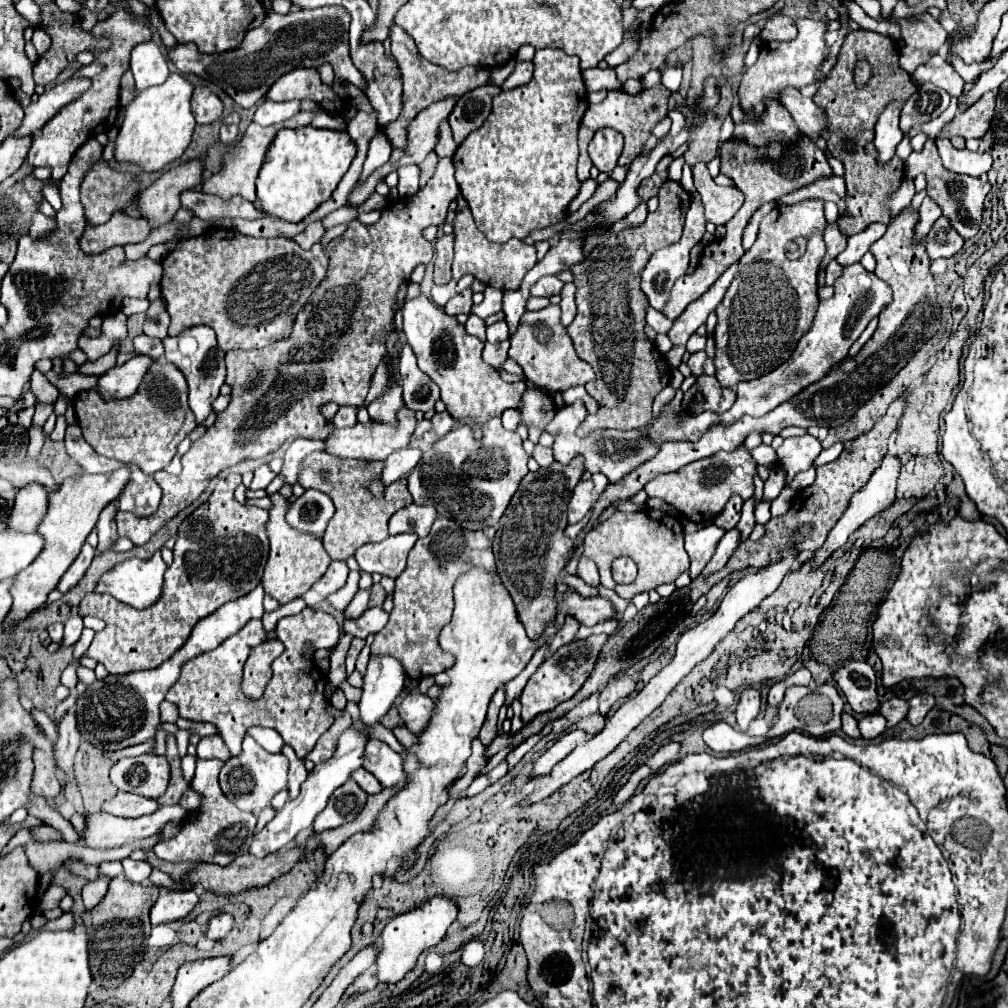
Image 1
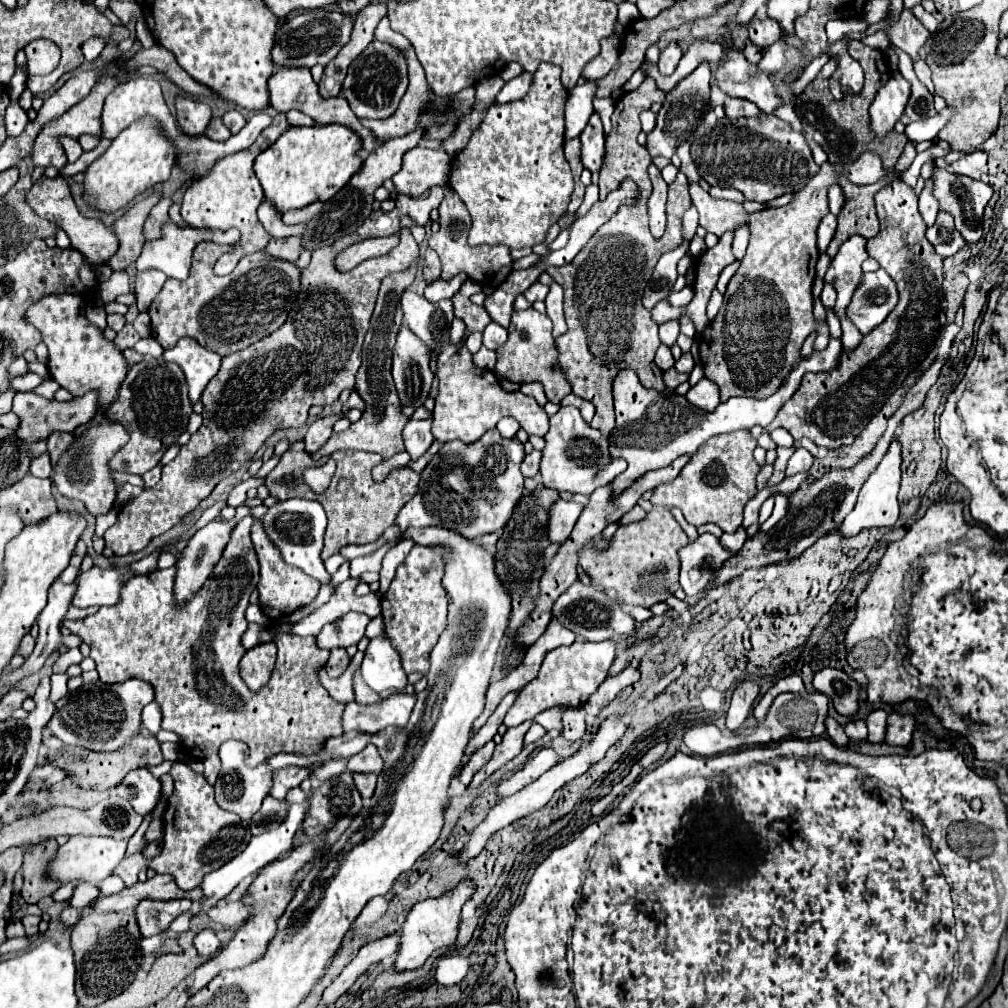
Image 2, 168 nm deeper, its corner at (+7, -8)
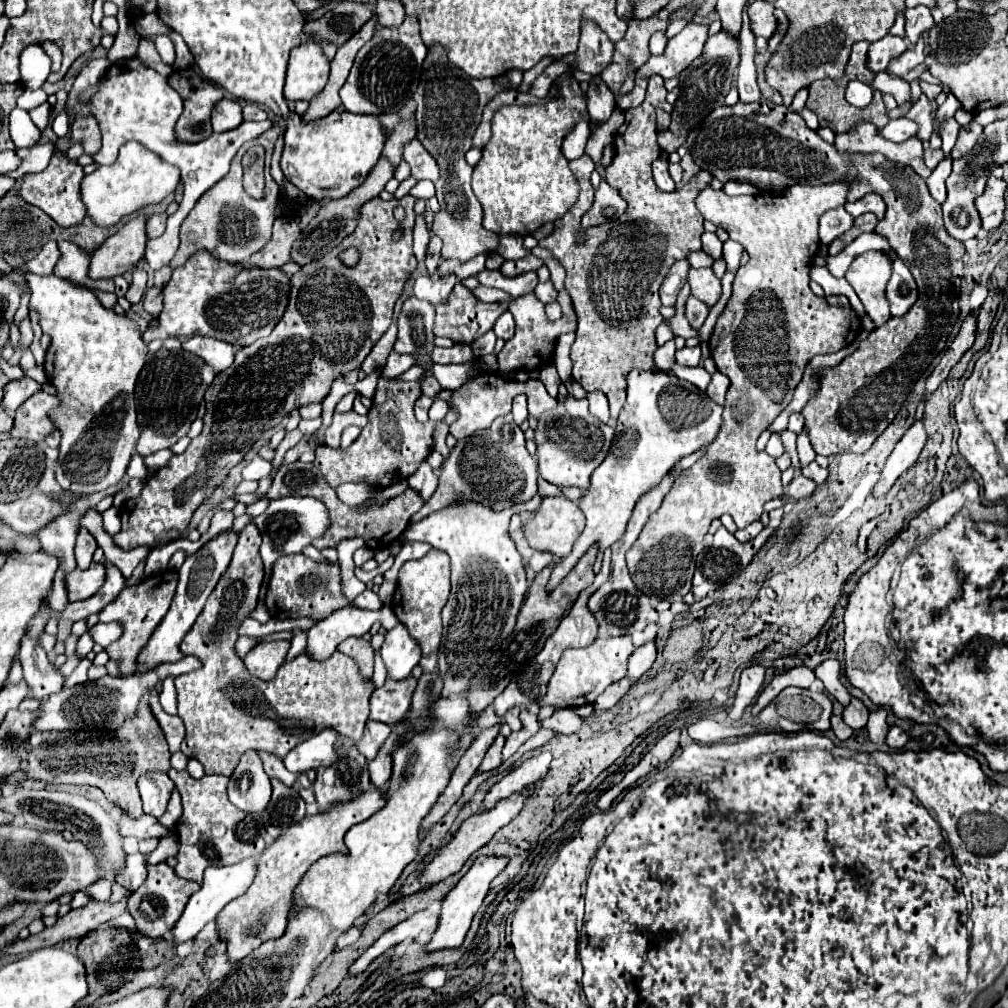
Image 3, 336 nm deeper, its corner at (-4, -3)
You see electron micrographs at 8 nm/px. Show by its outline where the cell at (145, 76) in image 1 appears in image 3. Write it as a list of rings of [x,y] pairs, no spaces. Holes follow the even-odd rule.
[[[126,59],[126,61],[114,63],[108,69],[108,73],[104,75],[104,79],[100,81],[98,91],[92,95],[90,101],[92,101],[94,117],[98,119],[100,131],[102,131],[102,149],[94,155],[94,161],[98,165],[112,165],[118,157],[118,149],[126,141],[138,141],[144,147],[150,147],[152,151],[162,155],[162,159],[166,159],[168,163],[180,167],[182,183],[184,183],[184,199],[180,203],[180,209],[168,217],[164,235],[158,239],[150,239],[146,245],[146,263],[154,271],[160,271],[162,267],[166,267],[172,261],[172,257],[180,245],[180,239],[178,239],[180,225],[182,225],[184,217],[188,215],[188,211],[196,205],[198,197],[228,173],[230,161],[234,159],[234,155],[246,141],[256,139],[258,135],[262,135],[264,131],[268,131],[274,125],[270,119],[260,121],[260,123],[244,121],[240,127],[226,131],[226,133],[212,133],[204,141],[180,143],[180,139],[176,137],[176,131],[174,131],[176,121],[182,113],[180,95],[168,85],[166,77],[162,77],[154,69],[146,67],[138,59]]]

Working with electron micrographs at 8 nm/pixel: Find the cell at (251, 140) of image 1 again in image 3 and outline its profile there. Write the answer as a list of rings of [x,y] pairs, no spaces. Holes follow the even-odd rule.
[[[280,119],[264,135],[246,143],[238,151],[228,175],[224,179],[220,179],[214,187],[210,187],[210,191],[206,191],[198,199],[198,203],[194,205],[194,209],[188,213],[188,217],[184,219],[184,223],[180,227],[180,239],[182,241],[180,241],[180,247],[174,255],[174,259],[170,261],[172,267],[180,267],[198,249],[208,249],[218,259],[246,261],[250,255],[260,251],[270,241],[272,223],[276,219],[274,217],[274,207],[276,207],[276,197],[278,197],[278,185],[270,177],[270,157],[272,157],[276,139],[280,135],[284,135],[284,131],[286,131],[286,121]],[[254,143],[260,143],[266,149],[266,187],[264,187],[264,197],[262,199],[250,197],[242,187],[242,165],[240,165],[240,161],[242,161],[242,155],[246,153],[246,149],[250,149],[250,145],[254,145]]]

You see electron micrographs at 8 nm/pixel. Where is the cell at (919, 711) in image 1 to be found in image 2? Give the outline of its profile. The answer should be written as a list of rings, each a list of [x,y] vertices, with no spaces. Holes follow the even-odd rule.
[[[893,712],[887,718],[885,744],[891,744],[891,746],[907,746],[911,742],[913,730],[915,730],[913,716],[899,716],[897,712]]]

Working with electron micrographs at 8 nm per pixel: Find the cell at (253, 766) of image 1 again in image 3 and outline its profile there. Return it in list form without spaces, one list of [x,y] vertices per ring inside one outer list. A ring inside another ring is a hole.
[[[250,749],[240,755],[240,761],[230,775],[228,799],[246,813],[262,813],[270,801],[272,785],[262,767],[260,755]]]

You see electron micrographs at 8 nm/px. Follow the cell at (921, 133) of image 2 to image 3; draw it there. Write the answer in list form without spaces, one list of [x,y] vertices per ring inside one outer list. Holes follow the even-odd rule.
[[[900,117],[900,119],[894,119],[890,121],[882,131],[880,135],[888,141],[894,141],[894,143],[900,143],[900,141],[906,141],[910,137],[914,137],[918,133],[918,123],[906,119],[906,117]]]

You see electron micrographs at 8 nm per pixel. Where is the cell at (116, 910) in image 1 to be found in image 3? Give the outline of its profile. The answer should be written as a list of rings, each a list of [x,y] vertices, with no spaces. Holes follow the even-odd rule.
[[[104,927],[94,929],[86,933],[80,939],[78,945],[78,957],[86,967],[86,979],[88,979],[88,995],[78,1003],[78,1007],[92,1007],[96,999],[100,999],[106,993],[112,993],[132,981],[134,969],[140,965],[140,951],[132,939],[132,933],[124,927]]]

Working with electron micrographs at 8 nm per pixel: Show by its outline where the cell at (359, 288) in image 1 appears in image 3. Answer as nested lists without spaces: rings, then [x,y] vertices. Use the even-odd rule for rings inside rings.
[[[406,195],[400,201],[382,201],[380,197],[370,199],[362,207],[360,223],[352,235],[348,235],[338,247],[334,247],[322,259],[318,259],[316,263],[308,263],[296,275],[292,275],[290,303],[280,323],[266,339],[258,339],[258,343],[252,343],[250,347],[242,347],[240,351],[236,351],[232,367],[218,373],[212,387],[206,391],[206,415],[202,433],[196,439],[192,439],[192,443],[182,455],[174,455],[166,467],[162,467],[156,475],[146,479],[144,489],[134,503],[124,503],[124,507],[120,509],[122,529],[114,535],[114,543],[120,549],[134,549],[140,545],[158,547],[178,537],[188,527],[192,513],[228,477],[230,469],[246,457],[246,453],[262,437],[262,433],[280,425],[280,421],[288,417],[290,411],[310,403],[322,403],[336,379],[348,375],[364,363],[374,343],[386,333],[392,319],[394,303],[398,301],[404,289],[406,277],[418,264],[413,253],[413,227],[416,219],[416,214],[412,211],[414,203],[416,197],[412,195]],[[396,205],[402,205],[406,209],[406,219],[402,223],[404,237],[400,241],[392,241],[394,231],[400,227],[392,213]],[[348,247],[360,249],[360,263],[354,269],[348,269],[340,261],[340,253]]]

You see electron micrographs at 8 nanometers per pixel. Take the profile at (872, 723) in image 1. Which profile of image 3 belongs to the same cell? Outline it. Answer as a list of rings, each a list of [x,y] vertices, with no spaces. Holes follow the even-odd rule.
[[[852,697],[852,703],[844,709],[842,719],[844,719],[846,725],[850,725],[854,731],[860,731],[862,727],[866,727],[868,715],[870,715],[870,711],[864,707],[864,703],[860,703],[858,699]]]

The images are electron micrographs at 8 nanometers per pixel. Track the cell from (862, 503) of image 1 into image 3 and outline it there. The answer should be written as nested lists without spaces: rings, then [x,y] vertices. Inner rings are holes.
[[[918,419],[904,433],[904,437],[896,443],[894,451],[890,453],[890,457],[888,457],[884,469],[882,469],[880,481],[876,483],[876,487],[872,491],[872,495],[876,499],[884,497],[890,491],[890,487],[896,483],[896,479],[916,463],[916,459],[918,459],[918,455],[920,455],[920,451],[924,447],[924,443],[926,443],[926,431],[922,427],[922,421]]]

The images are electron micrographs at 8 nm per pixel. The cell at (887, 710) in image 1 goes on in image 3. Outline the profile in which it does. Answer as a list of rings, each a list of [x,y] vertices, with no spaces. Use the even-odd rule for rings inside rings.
[[[878,709],[878,711],[872,711],[870,713],[870,719],[868,719],[866,729],[868,729],[868,737],[870,737],[872,743],[878,743],[878,745],[884,743],[886,735],[888,735],[888,729],[890,729],[886,717],[888,717],[886,709]]]

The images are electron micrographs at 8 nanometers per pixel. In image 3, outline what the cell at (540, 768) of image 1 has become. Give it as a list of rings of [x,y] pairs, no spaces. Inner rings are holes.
[[[544,751],[538,753],[530,759],[526,759],[520,767],[512,769],[502,781],[498,781],[486,795],[484,805],[486,809],[492,809],[498,801],[510,797],[516,791],[522,791],[522,787],[528,787],[540,779],[546,777],[546,773],[550,771],[550,761],[552,761],[552,753]]]

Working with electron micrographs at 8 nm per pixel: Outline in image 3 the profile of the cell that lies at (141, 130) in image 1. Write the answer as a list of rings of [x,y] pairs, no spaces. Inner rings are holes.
[[[130,141],[120,147],[120,155],[116,163],[104,167],[98,165],[94,173],[86,175],[82,181],[82,203],[86,205],[86,213],[100,227],[112,227],[122,217],[142,209],[150,203],[160,203],[166,195],[174,193],[180,183],[178,167],[166,163],[154,151],[142,147],[138,141]]]

